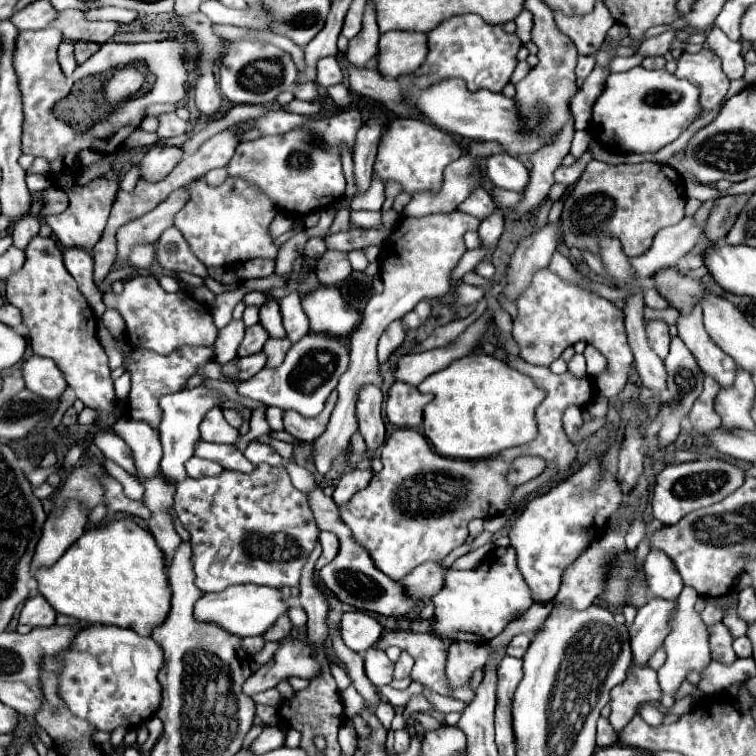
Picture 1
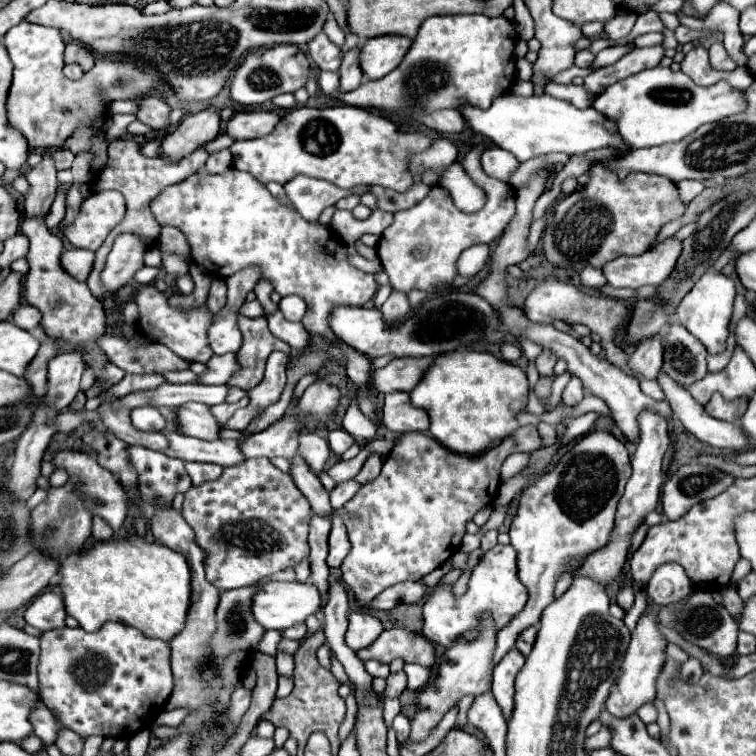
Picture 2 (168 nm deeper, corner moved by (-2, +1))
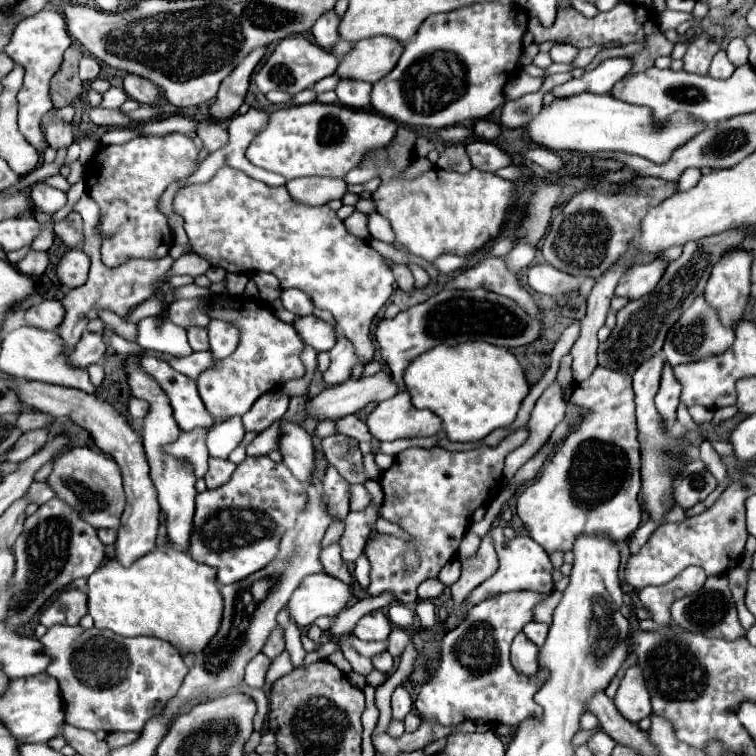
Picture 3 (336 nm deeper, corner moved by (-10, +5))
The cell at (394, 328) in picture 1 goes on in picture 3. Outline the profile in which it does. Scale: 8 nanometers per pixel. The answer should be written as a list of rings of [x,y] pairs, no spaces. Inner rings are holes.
[[[392,264],[392,274],[404,292],[410,292],[414,288],[414,276],[406,264]]]

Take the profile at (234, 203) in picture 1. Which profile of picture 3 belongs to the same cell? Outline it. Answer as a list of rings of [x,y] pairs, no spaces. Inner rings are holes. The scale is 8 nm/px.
[[[220,168],[212,180],[204,184],[190,184],[176,194],[174,200],[176,212],[184,218],[184,230],[190,238],[192,250],[206,258],[212,266],[224,268],[226,272],[270,272],[280,280],[282,288],[304,290],[316,308],[328,310],[338,328],[352,340],[358,356],[364,362],[372,360],[374,344],[370,340],[370,324],[378,310],[394,292],[394,274],[386,264],[386,258],[380,256],[366,240],[350,234],[344,228],[344,222],[328,206],[308,206],[296,202],[284,186],[268,186],[258,182],[244,172],[234,168]]]

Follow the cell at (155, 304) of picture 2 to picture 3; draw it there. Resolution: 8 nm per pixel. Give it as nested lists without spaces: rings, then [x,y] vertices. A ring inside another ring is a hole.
[[[188,328],[188,342],[192,350],[208,350],[208,332],[206,328]]]

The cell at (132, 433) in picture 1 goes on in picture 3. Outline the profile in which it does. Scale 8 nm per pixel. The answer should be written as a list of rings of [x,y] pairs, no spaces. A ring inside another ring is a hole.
[[[130,396],[128,402],[126,402],[126,406],[128,406],[128,414],[132,418],[144,418],[146,416],[146,402],[144,400],[138,400],[138,398]]]

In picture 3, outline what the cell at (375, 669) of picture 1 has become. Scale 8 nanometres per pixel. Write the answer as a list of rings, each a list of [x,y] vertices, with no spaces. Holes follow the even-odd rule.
[[[380,652],[372,656],[372,666],[384,674],[390,674],[394,670],[394,658],[388,652]]]

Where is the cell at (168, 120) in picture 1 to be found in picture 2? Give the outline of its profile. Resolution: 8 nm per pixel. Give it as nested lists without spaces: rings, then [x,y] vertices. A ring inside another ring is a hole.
[[[146,96],[140,102],[140,112],[138,120],[152,126],[154,130],[168,130],[170,126],[170,106],[162,102],[162,98],[156,96]]]

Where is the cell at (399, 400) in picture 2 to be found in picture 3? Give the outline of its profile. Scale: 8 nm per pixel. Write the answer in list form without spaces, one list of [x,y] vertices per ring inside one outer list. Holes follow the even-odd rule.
[[[408,392],[380,402],[366,418],[366,426],[378,442],[392,442],[398,438],[434,436],[442,430],[442,420],[430,410],[416,410]]]

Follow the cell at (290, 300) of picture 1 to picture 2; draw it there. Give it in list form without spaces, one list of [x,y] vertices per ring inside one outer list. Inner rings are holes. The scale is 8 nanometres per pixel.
[[[286,296],[286,298],[280,300],[278,308],[280,308],[280,312],[284,314],[286,320],[300,322],[304,312],[306,312],[306,302],[300,296]]]

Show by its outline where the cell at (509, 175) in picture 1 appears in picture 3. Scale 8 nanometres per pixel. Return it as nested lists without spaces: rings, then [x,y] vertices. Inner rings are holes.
[[[484,140],[466,144],[466,154],[468,154],[472,166],[478,170],[484,170],[484,172],[496,172],[498,168],[512,164],[512,158],[504,150],[500,150],[492,142],[484,142]]]

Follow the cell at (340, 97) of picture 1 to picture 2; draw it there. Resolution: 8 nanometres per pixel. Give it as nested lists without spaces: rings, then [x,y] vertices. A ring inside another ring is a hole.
[[[320,72],[318,74],[318,86],[324,94],[334,94],[334,88],[338,88],[338,74],[332,72]]]

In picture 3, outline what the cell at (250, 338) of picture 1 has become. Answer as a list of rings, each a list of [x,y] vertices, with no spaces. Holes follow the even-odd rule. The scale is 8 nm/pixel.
[[[212,296],[206,300],[206,312],[210,318],[230,322],[240,330],[238,348],[228,358],[220,360],[220,364],[202,372],[196,380],[200,398],[214,418],[214,424],[220,424],[230,416],[246,414],[262,394],[304,376],[306,370],[300,360],[304,350],[302,338],[292,324],[278,320],[266,302],[248,296]]]

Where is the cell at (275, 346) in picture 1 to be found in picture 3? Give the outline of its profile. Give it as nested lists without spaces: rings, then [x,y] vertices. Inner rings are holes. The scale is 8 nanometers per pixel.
[[[280,390],[260,396],[256,404],[242,416],[246,432],[256,432],[256,434],[264,432],[272,422],[284,416],[284,412],[288,410],[288,402],[290,398]]]

